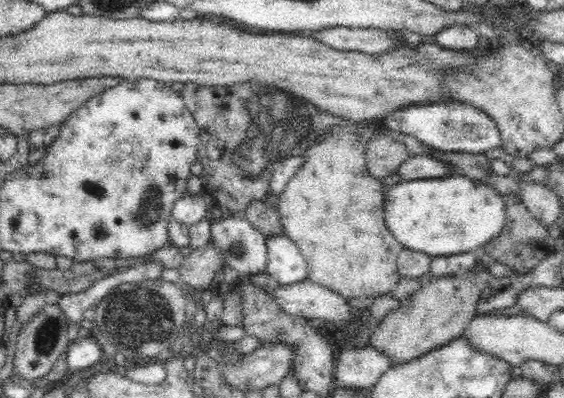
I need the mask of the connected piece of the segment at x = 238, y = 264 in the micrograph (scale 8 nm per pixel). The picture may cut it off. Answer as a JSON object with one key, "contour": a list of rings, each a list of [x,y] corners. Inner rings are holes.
{"contour":[[[228,217],[210,222],[210,238],[222,253],[223,266],[237,270],[242,277],[265,272],[265,234],[256,230],[246,218]]]}

